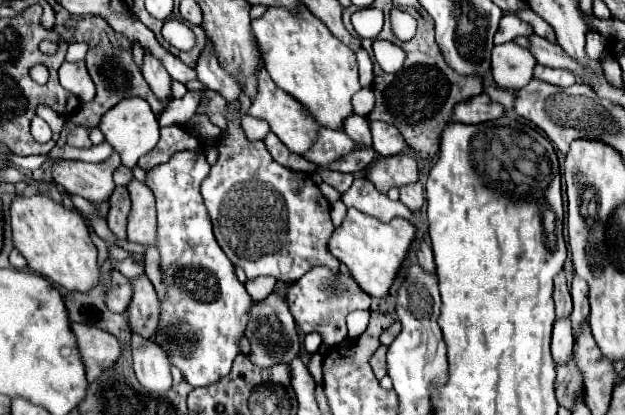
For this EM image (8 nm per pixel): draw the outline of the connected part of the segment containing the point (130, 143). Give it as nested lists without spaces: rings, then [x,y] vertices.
[[[129,97],[129,99],[123,99],[121,103],[117,103],[113,109],[109,109],[103,117],[101,117],[101,123],[99,123],[99,129],[101,133],[105,135],[105,141],[113,145],[113,149],[119,153],[121,157],[121,163],[127,167],[127,169],[133,169],[137,165],[137,159],[145,153],[149,153],[157,141],[159,141],[159,123],[157,123],[157,117],[153,115],[149,103],[145,99],[139,99],[139,97]]]

